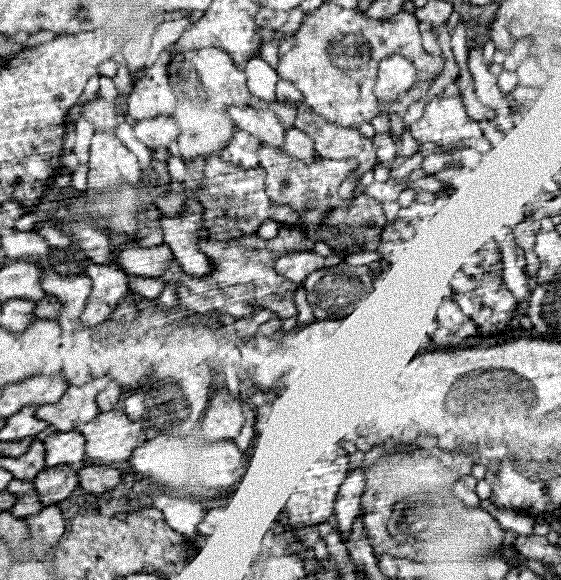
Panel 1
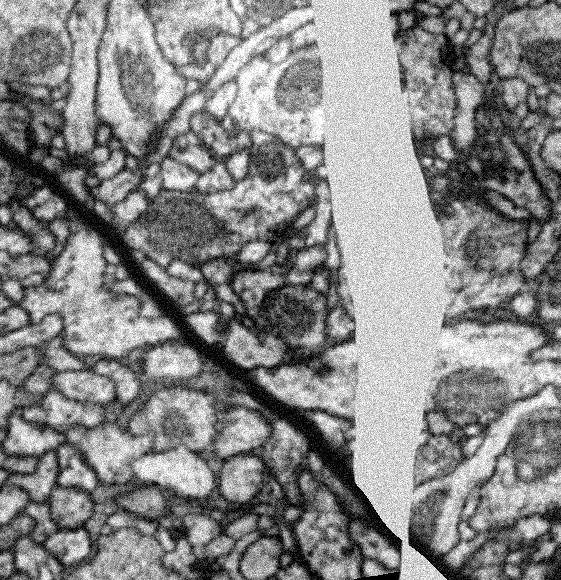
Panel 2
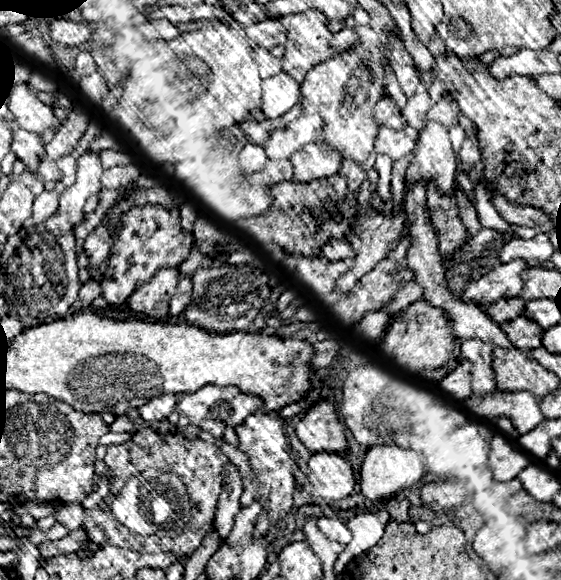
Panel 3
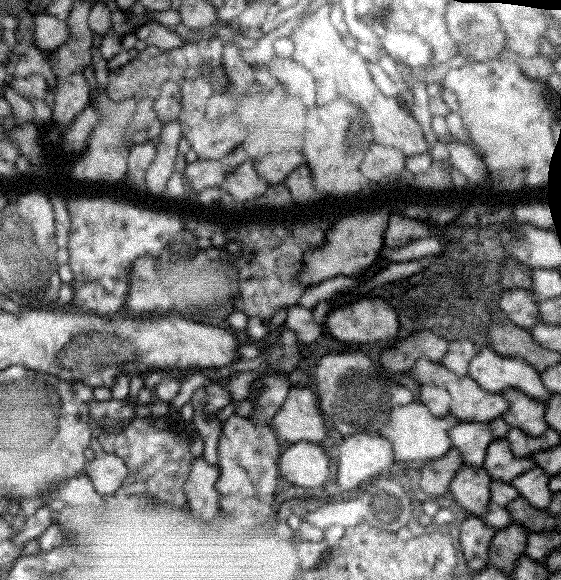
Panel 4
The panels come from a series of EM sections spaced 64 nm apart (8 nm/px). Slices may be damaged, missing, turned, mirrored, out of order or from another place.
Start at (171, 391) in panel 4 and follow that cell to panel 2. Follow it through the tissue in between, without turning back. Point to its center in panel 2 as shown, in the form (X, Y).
(436, 426)

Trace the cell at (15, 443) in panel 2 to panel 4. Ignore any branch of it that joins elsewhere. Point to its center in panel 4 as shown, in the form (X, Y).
(529, 415)

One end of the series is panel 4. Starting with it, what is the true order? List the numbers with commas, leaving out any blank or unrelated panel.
4, 1, 3, 2

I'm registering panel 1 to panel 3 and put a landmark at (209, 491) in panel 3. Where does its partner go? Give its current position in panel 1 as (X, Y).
(368, 503)

